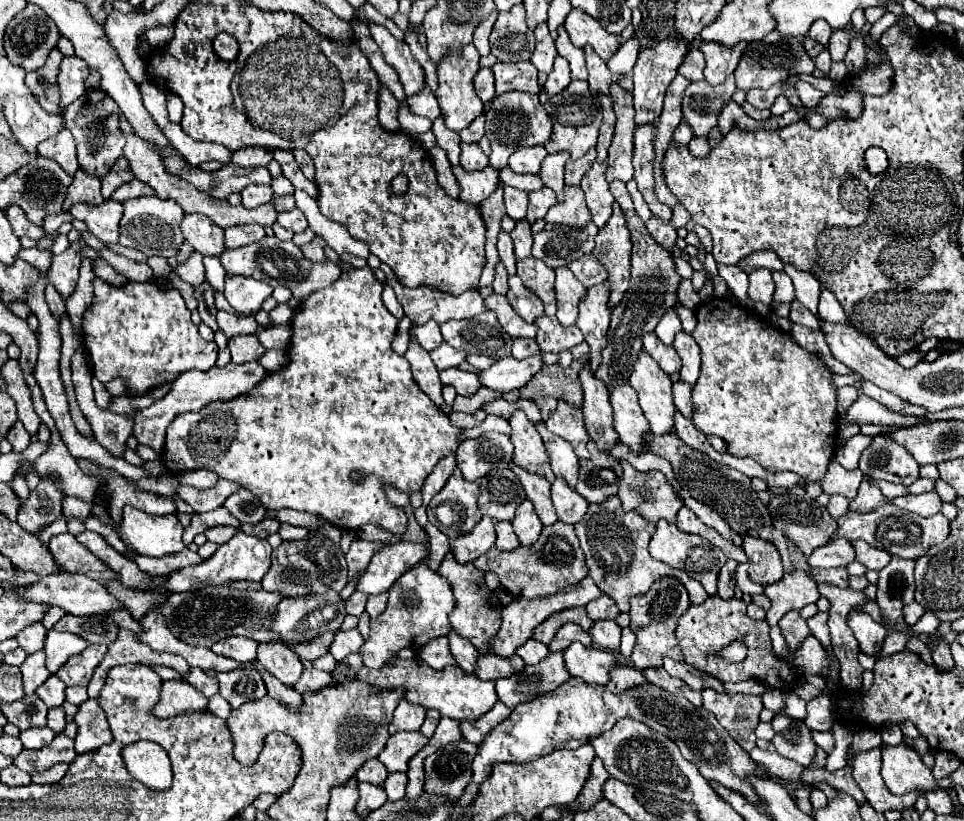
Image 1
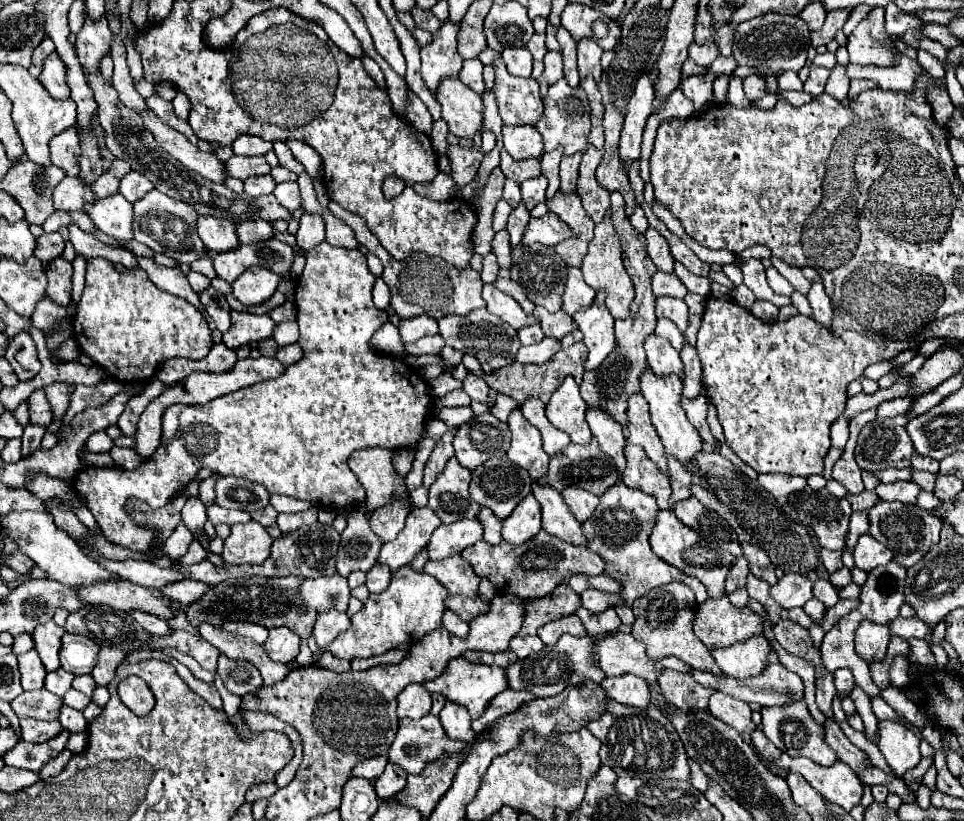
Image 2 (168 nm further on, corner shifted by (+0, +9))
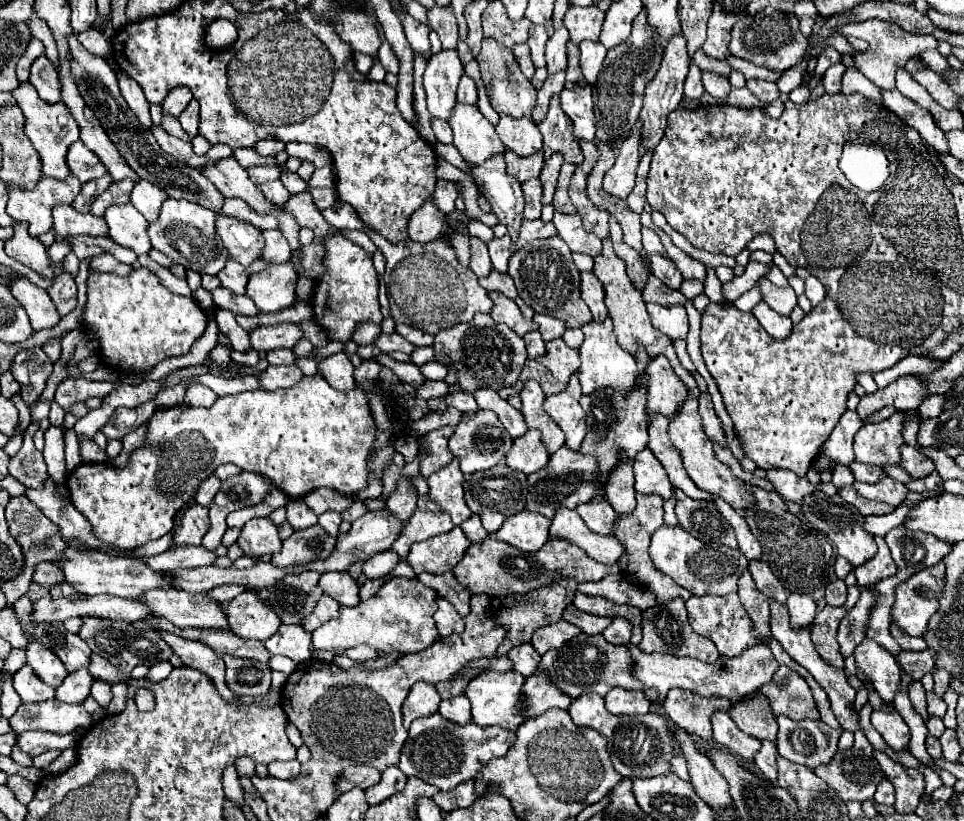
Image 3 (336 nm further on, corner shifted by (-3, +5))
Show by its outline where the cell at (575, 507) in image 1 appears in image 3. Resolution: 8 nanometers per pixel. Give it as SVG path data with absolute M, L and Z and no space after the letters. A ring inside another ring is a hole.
M592 499L592 501L586 501L582 505L576 505L576 511L584 519L588 529L592 529L594 533L600 533L600 535L612 533L610 527L616 519L616 513L606 499L600 499L600 501Z

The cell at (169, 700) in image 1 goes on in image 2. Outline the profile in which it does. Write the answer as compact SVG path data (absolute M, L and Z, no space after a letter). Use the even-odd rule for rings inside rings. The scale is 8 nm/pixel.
M139 677L123 679L119 683L119 697L135 715L147 715L153 709L153 693Z

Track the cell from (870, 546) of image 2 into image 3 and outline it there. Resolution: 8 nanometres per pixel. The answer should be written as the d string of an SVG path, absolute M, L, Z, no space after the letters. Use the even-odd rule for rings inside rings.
M876 537L874 541L878 545L878 551L872 557L872 561L866 561L866 563L862 563L862 567L858 565L854 569L860 587L874 585L874 583L878 583L878 581L896 573L896 567L894 567L894 561L890 557L890 551L888 551L888 545L886 545L884 537Z

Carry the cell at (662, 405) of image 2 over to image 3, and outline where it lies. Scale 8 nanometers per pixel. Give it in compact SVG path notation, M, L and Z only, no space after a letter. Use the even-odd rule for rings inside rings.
M686 397L686 401L682 403L682 409L678 409L678 417L670 419L668 425L668 437L674 443L674 447L680 451L684 469L688 471L690 479L696 483L698 489L704 489L712 495L722 497L728 505L732 505L734 509L748 509L750 505L754 505L754 497L750 495L750 489L746 483L742 483L740 479L736 479L730 469L720 463L712 451L712 441L706 437L704 429L702 429L702 419L698 415L698 401L696 397Z

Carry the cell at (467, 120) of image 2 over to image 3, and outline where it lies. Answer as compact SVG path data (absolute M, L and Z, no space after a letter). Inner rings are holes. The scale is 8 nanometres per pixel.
M456 103L448 123L454 131L454 145L468 163L480 165L494 153L506 151L492 123L474 105Z

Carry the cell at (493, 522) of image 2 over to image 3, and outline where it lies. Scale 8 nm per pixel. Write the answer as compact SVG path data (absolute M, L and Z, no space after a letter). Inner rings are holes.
M472 515L470 519L466 519L462 523L462 529L472 543L482 543L490 535L490 533L486 533L486 529L482 529L482 521L478 515Z

